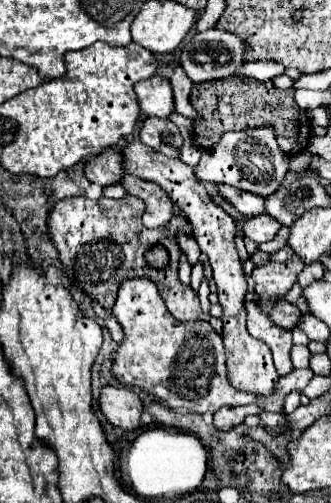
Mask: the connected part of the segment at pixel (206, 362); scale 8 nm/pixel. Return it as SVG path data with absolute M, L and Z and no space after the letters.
M133 278L125 280L119 286L117 302L113 306L113 314L123 326L125 340L117 348L115 360L113 360L113 374L123 382L125 386L141 388L149 394L153 394L163 406L173 410L191 410L197 414L203 412L217 412L221 406L239 406L239 404L251 404L255 400L249 392L237 392L229 380L227 380L227 368L225 368L225 348L221 336L211 328L205 320L195 322L179 322L169 314L157 286L147 278Z

